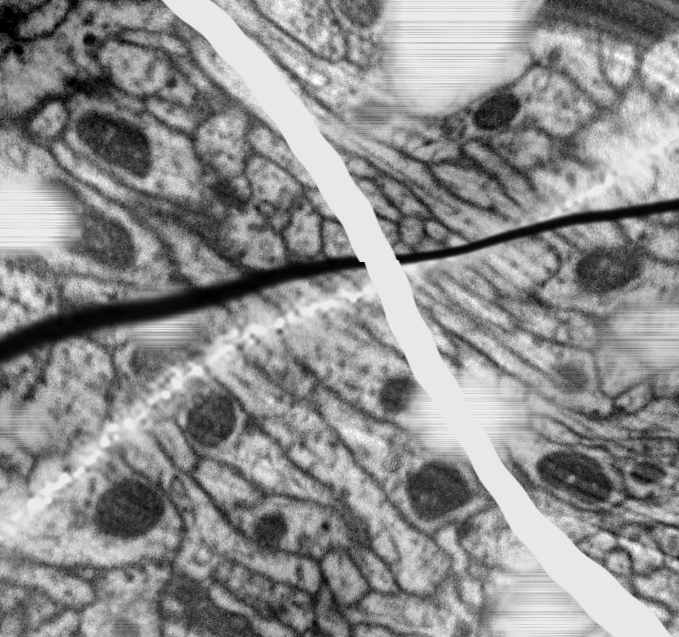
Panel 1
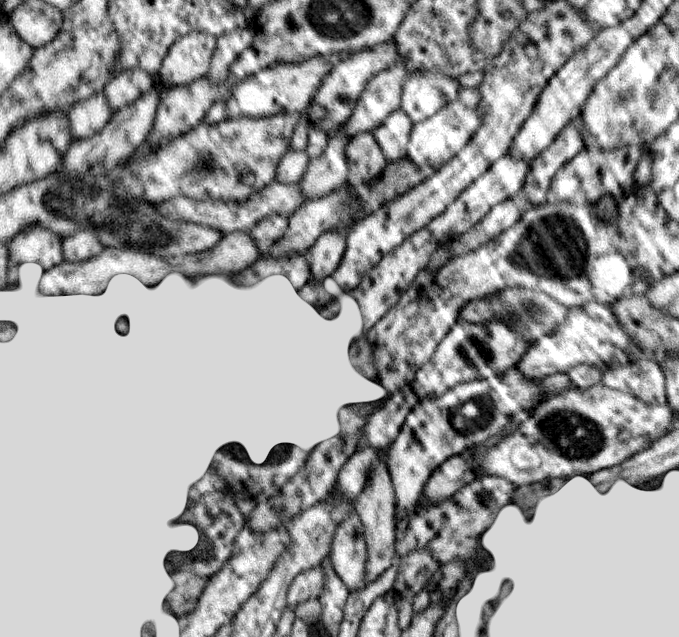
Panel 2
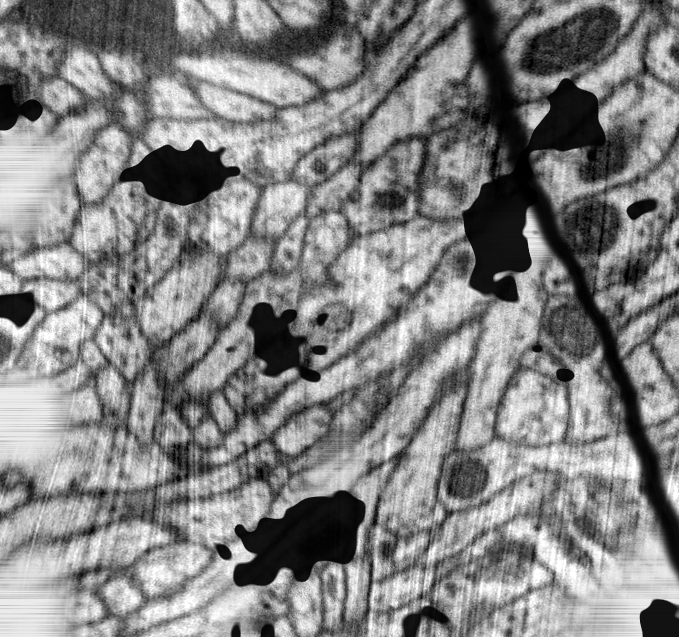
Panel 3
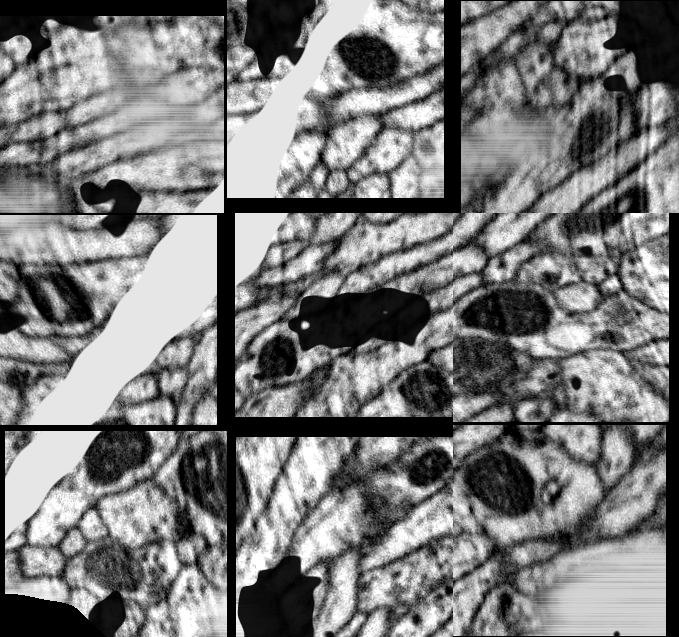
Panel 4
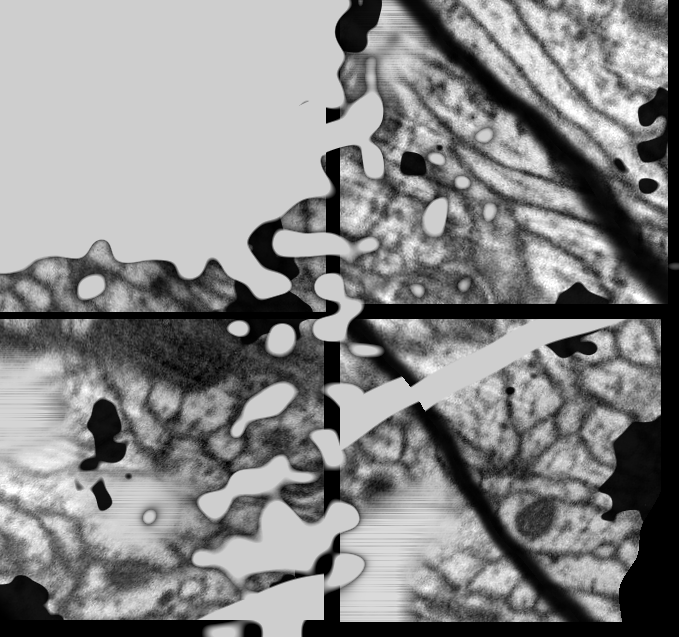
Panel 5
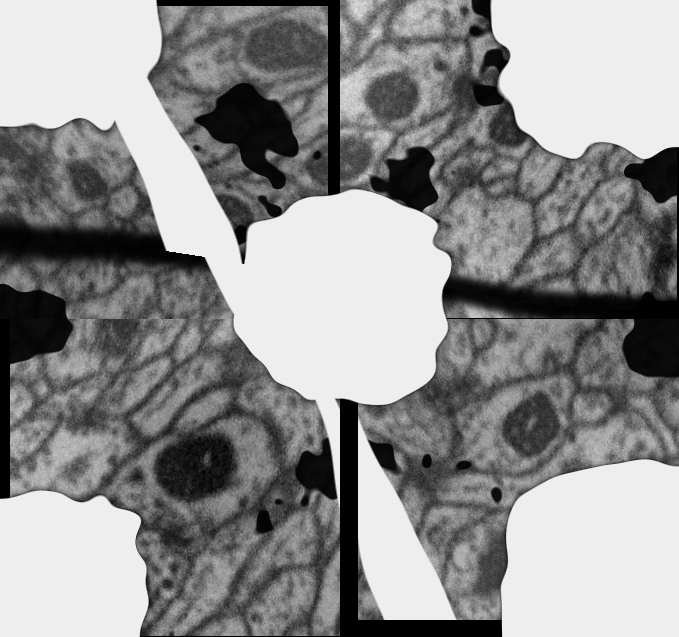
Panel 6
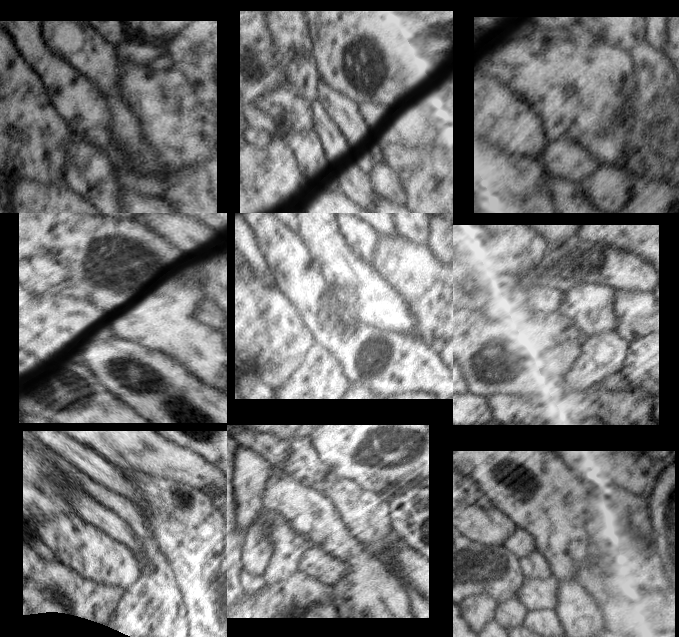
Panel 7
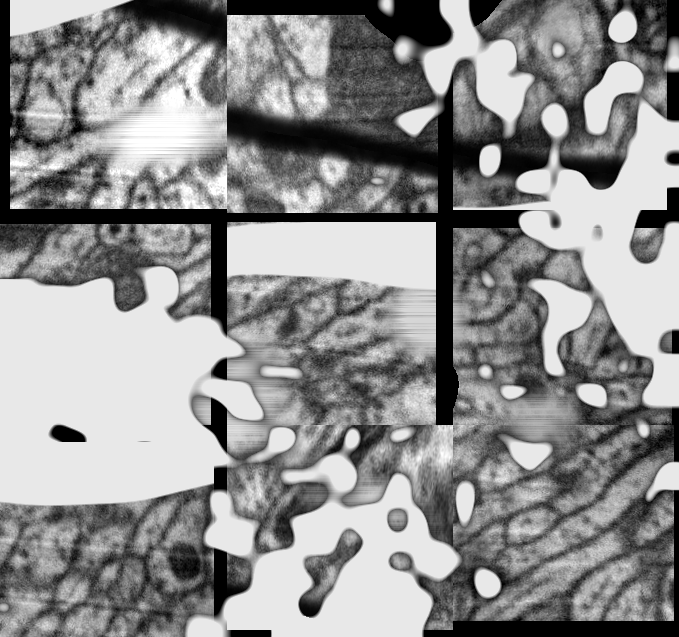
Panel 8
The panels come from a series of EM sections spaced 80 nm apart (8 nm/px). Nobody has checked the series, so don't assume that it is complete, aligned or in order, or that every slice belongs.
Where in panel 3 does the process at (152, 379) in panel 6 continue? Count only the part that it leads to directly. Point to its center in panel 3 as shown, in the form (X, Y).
(175, 431)

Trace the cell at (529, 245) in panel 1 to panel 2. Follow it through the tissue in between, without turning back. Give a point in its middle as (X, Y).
(281, 198)

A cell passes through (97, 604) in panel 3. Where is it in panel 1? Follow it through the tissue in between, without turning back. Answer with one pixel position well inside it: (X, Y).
(645, 554)

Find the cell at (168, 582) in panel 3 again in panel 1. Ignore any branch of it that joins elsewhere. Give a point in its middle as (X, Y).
(594, 547)

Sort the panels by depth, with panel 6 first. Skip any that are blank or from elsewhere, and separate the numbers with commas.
6, 7, 2, 4, 1, 5, 8, 3

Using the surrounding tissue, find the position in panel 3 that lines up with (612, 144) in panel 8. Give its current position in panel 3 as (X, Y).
(342, 41)

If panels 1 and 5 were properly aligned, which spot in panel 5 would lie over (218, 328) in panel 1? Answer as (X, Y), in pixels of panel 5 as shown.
(498, 270)

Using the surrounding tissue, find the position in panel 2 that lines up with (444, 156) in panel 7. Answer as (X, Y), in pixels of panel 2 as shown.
(233, 124)

